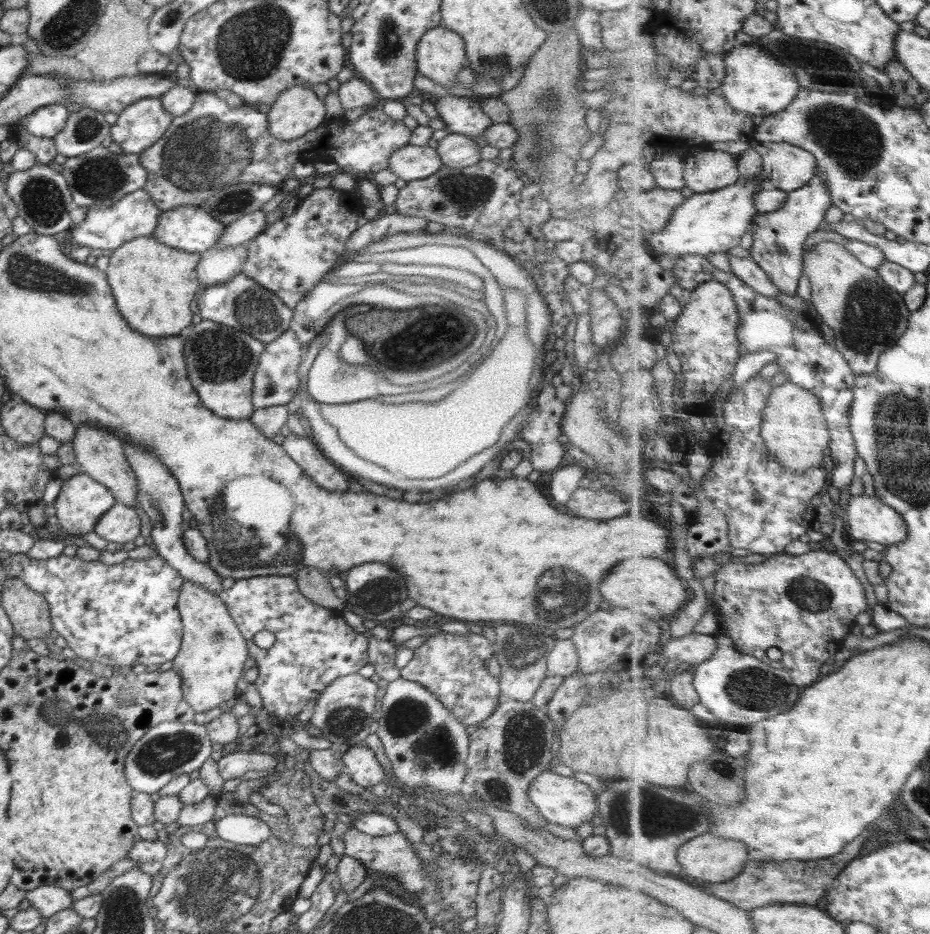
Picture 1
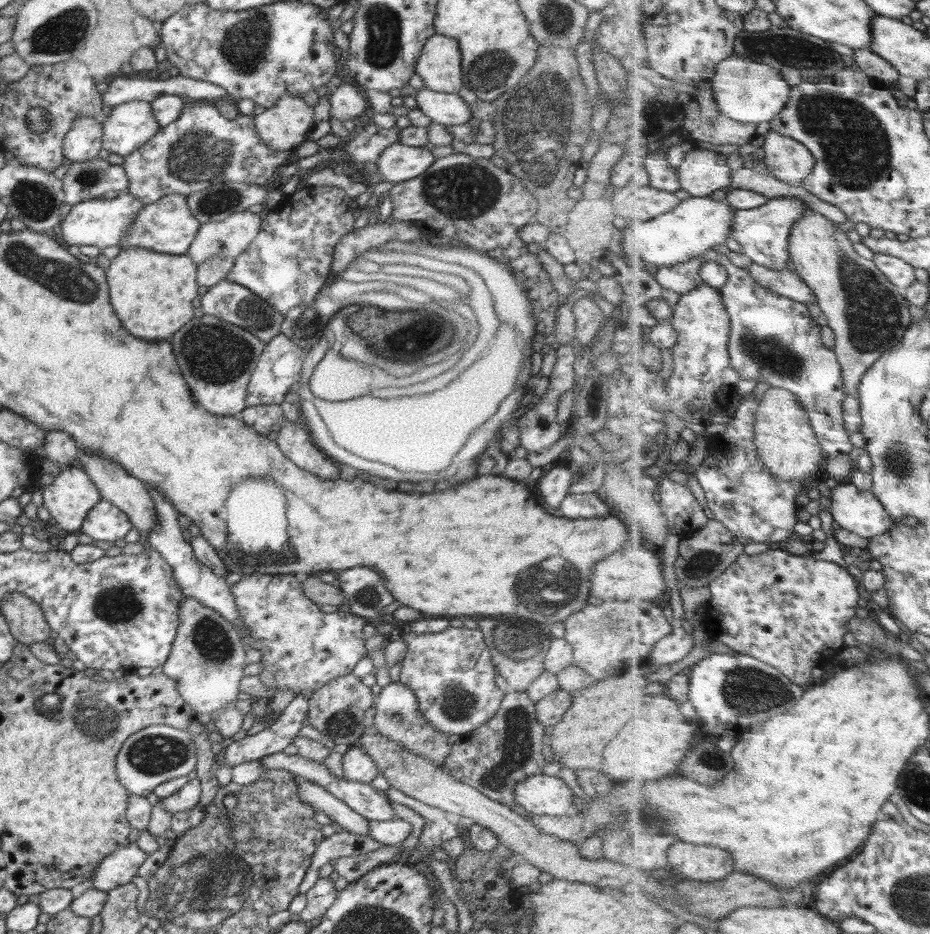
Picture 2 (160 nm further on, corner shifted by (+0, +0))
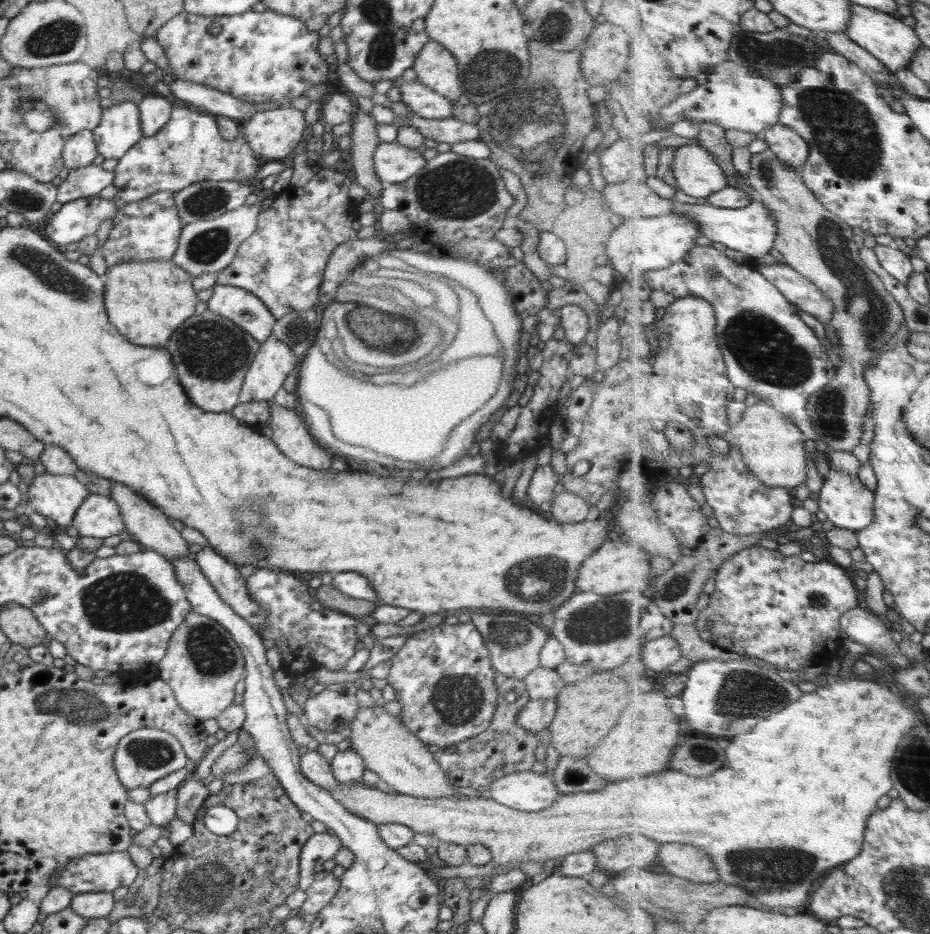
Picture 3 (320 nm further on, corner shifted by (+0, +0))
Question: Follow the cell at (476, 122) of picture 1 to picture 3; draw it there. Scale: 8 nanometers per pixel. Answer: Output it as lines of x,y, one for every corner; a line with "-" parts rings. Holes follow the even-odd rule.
398,81
397,85
400,88
401,101
416,115
436,120
453,117
454,102
420,84
419,81

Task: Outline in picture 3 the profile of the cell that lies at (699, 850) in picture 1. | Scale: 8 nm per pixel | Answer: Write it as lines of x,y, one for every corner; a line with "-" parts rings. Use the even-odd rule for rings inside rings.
665,843
659,854
659,868
698,883
721,880
717,864
703,848
690,844

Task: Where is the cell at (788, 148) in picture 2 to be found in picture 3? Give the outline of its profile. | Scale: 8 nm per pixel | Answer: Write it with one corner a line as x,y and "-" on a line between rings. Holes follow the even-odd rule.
778,123
765,131
765,140
780,160
789,167
802,171
811,155
810,143
787,124

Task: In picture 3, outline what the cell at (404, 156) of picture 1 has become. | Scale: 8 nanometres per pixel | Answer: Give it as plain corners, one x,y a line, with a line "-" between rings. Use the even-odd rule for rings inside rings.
396,141
380,142
373,154
373,167
383,185
408,180
426,161
416,149
402,146

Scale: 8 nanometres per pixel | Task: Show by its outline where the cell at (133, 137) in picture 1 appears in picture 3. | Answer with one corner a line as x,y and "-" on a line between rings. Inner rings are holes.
132,101
115,102
112,107
105,108
98,126
93,130
96,150
104,158
122,158
142,137
140,111

